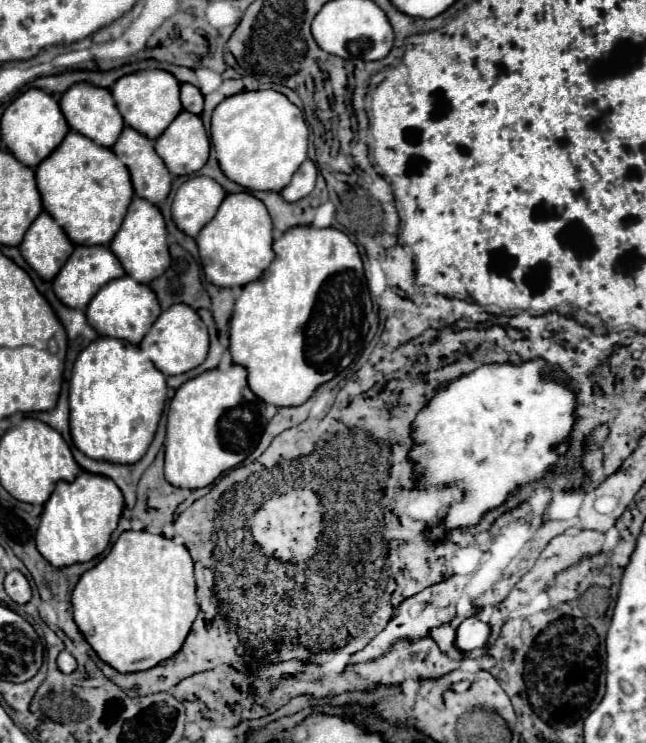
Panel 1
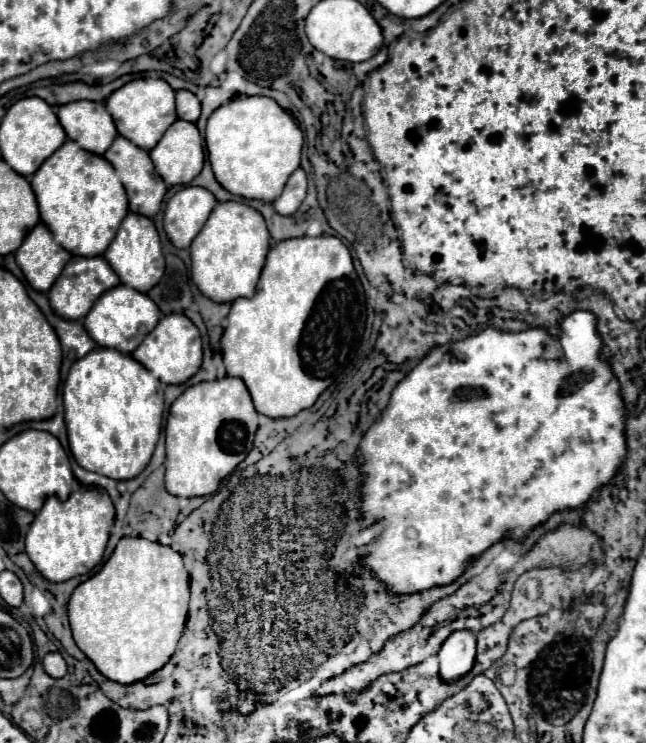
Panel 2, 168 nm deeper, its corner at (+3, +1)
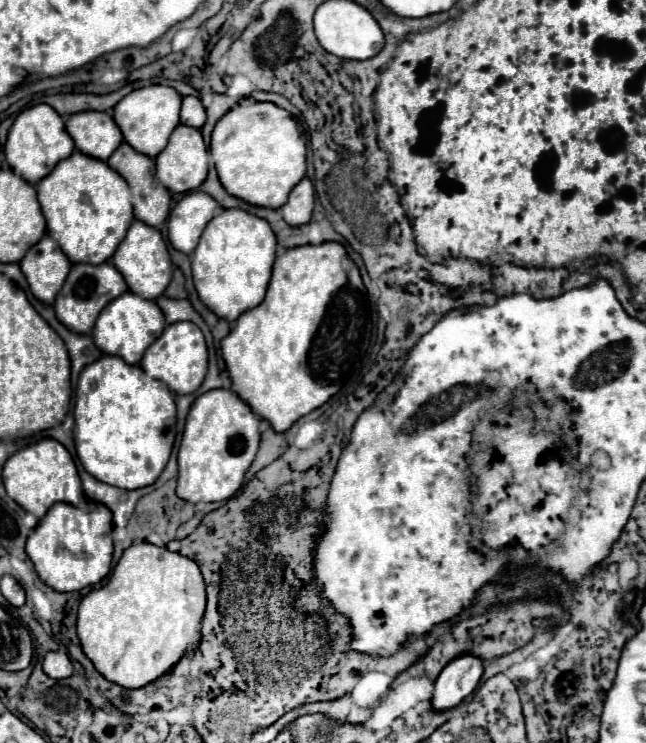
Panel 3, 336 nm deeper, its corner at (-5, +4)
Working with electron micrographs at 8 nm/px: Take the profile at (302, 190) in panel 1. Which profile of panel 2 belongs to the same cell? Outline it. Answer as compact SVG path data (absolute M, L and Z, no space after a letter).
M298 168L286 182L280 198L272 202L274 210L278 210L278 214L282 214L282 216L292 216L300 208L302 200L306 198L306 184L308 184L306 172L302 168Z

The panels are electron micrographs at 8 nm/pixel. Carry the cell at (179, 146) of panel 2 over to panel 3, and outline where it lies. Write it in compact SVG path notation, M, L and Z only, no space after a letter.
M178 125L172 131L166 149L154 161L156 161L158 177L162 179L162 183L166 183L166 187L170 187L172 193L186 193L186 191L198 189L208 175L208 151L206 151L200 129Z

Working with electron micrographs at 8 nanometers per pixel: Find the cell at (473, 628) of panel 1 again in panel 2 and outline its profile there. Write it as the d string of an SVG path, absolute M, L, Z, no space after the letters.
M458 630L450 634L450 638L442 644L442 650L438 654L442 682L452 684L472 670L476 658L474 642L476 636L470 630Z

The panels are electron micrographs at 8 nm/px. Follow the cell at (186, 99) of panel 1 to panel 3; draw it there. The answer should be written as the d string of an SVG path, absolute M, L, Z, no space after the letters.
M184 97L182 99L182 111L180 111L180 123L186 123L190 127L202 127L206 121L206 109L198 97Z

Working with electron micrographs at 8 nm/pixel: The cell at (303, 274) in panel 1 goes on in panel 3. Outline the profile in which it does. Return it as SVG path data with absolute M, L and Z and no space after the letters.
M326 241L326 243L320 243L320 245L300 245L300 247L292 247L292 249L286 249L282 255L276 257L274 261L274 269L272 269L272 279L270 279L270 285L268 285L268 291L266 291L266 297L264 301L258 305L258 307L252 307L248 311L244 311L236 323L234 323L234 329L230 331L228 337L222 339L220 347L222 347L222 355L224 355L224 361L226 361L226 367L228 367L228 373L230 373L230 379L232 379L232 391L240 395L240 399L244 399L252 411L264 419L268 419L274 427L274 431L286 431L288 427L292 427L294 421L298 421L302 415L314 411L316 407L324 405L334 393L338 393L338 389L342 387L342 377L344 377L344 367L348 367L350 363L354 363L356 359L362 357L362 369L366 365L370 365L370 347L368 347L368 341L370 341L370 303L368 303L368 293L366 293L366 287L362 283L362 277L360 277L360 271L356 267L356 263L348 257L346 249L342 243L336 243L336 241Z

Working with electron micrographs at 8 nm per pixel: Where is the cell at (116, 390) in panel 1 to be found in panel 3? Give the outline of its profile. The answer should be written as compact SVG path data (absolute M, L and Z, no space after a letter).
M102 355L94 363L86 365L78 377L74 419L74 441L78 459L84 469L90 471L90 475L94 475L96 479L102 479L104 483L116 487L138 489L154 483L166 467L176 437L174 393L162 381L146 375L140 365L128 365L118 355Z

